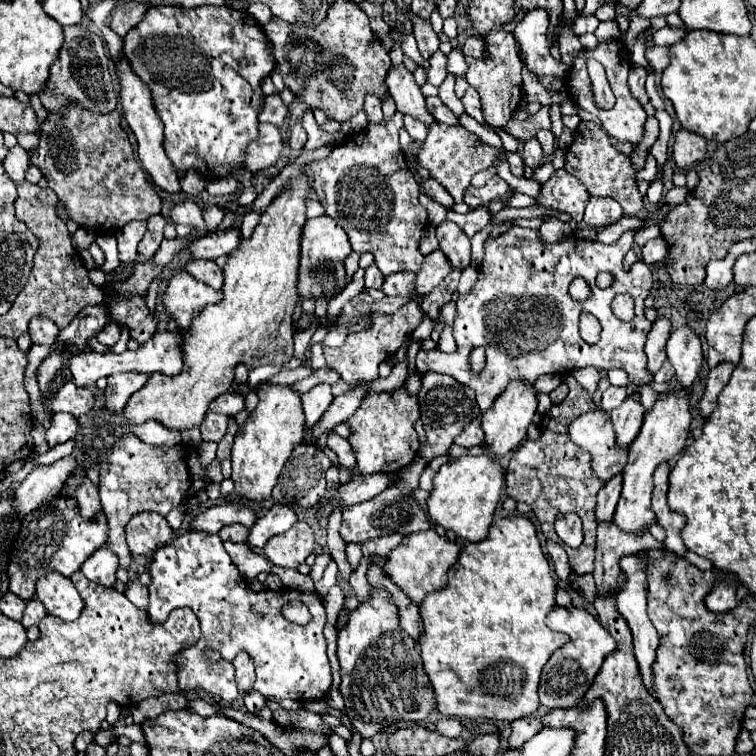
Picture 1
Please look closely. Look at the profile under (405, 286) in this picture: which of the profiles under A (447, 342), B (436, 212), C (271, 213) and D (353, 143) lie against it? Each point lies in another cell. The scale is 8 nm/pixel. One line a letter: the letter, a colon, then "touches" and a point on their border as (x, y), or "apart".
A: apart
B: apart
C: apart
D: touches (399, 271)

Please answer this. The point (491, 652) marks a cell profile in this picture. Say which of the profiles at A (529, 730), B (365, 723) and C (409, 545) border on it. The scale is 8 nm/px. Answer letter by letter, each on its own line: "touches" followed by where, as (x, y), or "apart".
A: touches (523, 717)
B: touches (426, 674)
C: touches (447, 576)

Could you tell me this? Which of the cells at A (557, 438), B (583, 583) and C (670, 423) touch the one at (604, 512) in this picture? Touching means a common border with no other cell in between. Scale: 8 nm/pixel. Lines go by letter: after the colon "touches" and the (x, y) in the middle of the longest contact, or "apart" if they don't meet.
A: touches (596, 502)
B: apart
C: touches (620, 495)

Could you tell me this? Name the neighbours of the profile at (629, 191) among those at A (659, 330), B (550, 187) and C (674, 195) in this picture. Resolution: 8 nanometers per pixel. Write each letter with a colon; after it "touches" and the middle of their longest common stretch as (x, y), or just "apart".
A: apart
B: touches (579, 180)
C: apart

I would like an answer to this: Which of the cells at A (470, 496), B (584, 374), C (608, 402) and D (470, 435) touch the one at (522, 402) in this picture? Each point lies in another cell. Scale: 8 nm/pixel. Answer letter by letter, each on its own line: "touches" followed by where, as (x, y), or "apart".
A: touches (492, 455)
B: apart
C: apart
D: touches (483, 430)

